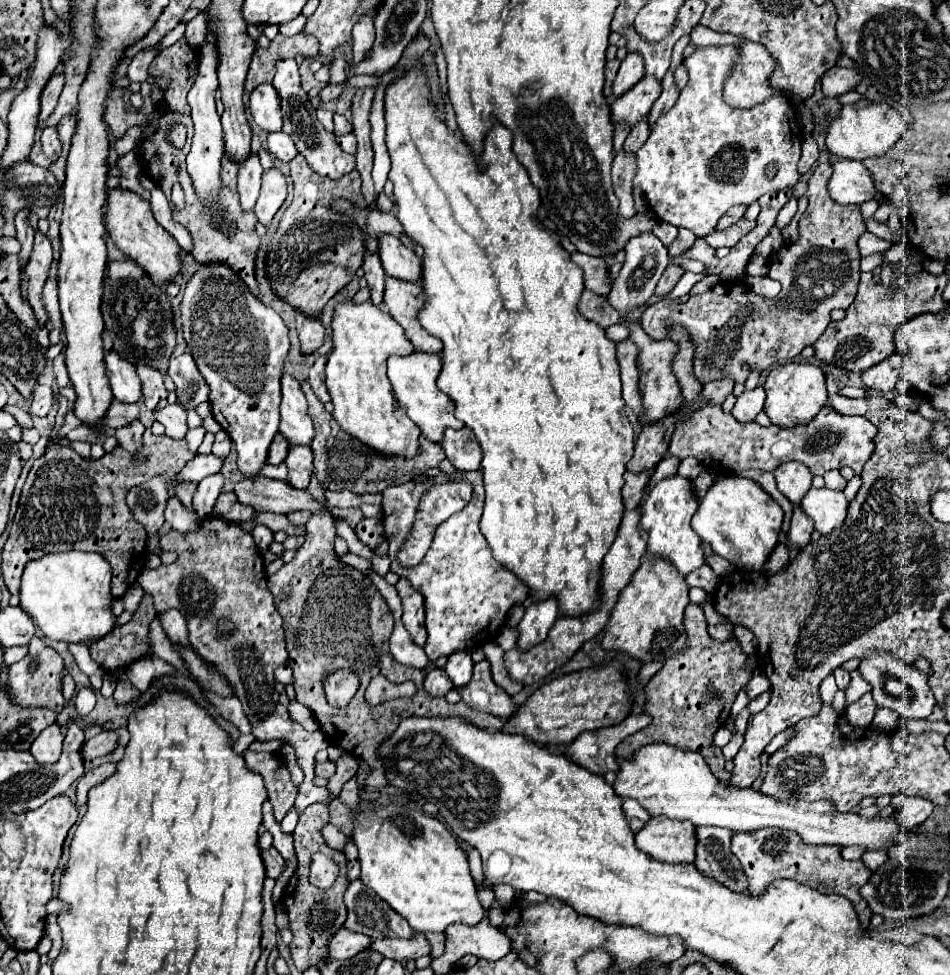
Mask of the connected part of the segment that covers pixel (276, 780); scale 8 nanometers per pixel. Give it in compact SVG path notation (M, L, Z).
M245 750L243 758L245 758L245 766L251 772L263 776L269 790L269 800L273 804L273 816L277 822L281 822L285 814L291 810L297 792L297 786L291 782L291 774L287 766L281 762L277 754L271 752Z

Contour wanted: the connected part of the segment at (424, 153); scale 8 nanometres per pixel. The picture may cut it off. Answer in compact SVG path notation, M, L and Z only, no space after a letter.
M417 36L417 38L407 46L407 50L405 50L405 54L403 54L399 66L407 66L409 70L407 70L407 74L405 74L403 78L399 78L399 80L395 80L393 84L387 86L387 94L385 94L385 122L387 122L387 148L389 148L389 156L391 156L391 172L389 172L389 180L395 184L395 192L393 192L393 194L395 194L395 200L397 200L397 218L399 218L399 222L403 224L405 232L407 232L417 244L421 244L421 246L425 248L425 256L423 256L423 280L421 280L421 284L423 284L423 290L427 292L427 308L423 308L423 312L419 312L419 320L421 320L421 326L423 326L429 334L437 336L437 338L443 342L443 352L441 352L441 356L443 356L443 372L441 372L441 376L439 376L439 380L437 380L437 386L439 386L441 392L445 392L445 394L455 402L455 416L457 416L461 422L465 422L465 424L473 430L473 434L477 436L477 440L479 440L479 444L481 444L481 450L483 450L481 472L483 472L483 484L485 484L487 498L485 498L483 516L481 516L479 526L481 526L481 534L485 536L485 540L487 540L487 544L489 544L489 548L491 548L491 552L493 552L493 558L495 558L499 564L503 564L507 570L511 570L511 572L513 572L513 574L515 574L515 576L517 576L517 578L529 588L529 594L533 596L533 602L547 600L547 598L557 598L557 602L559 602L559 616L585 616L587 612L595 612L595 610L601 608L601 598L599 598L601 564L603 564L603 556L609 552L613 540L615 540L615 536L617 536L617 530L619 530L619 524L621 524L621 518L623 518L623 510L625 510L625 508L623 508L623 498L621 498L621 488L623 488L623 484L625 484L623 474L625 474L625 464L627 464L627 462L631 460L631 456L633 456L633 428L631 428L631 422L629 422L627 418L621 418L621 412L625 410L625 400L623 400L623 396L621 396L621 378L619 378L619 362L617 362L617 358L615 358L615 344L613 344L611 340L607 340L605 330L599 328L599 324L591 324L589 320L583 320L583 316L579 316L579 310L575 308L575 304L579 302L579 292L583 292L583 270L581 270L579 266L575 266L573 260L569 258L569 252L563 250L563 246L559 244L559 236L557 236L555 232L547 230L547 228L539 222L539 218L537 218L537 214L535 214L537 208L539 208L539 192L537 192L537 188L531 184L531 180L529 180L525 168L515 160L515 154L511 152L511 140L513 140L513 138L511 138L511 132L507 132L507 128L503 128L501 124L495 124L493 130L491 130L491 132L487 134L487 138L485 138L483 154L477 158L477 156L473 154L473 150L471 150L463 140L457 140L455 134L445 126L445 122L441 122L441 120L437 118L437 114L435 114L435 106L429 102L427 76L415 66L415 64L417 64L417 58L419 58L427 48L429 48L429 40L427 40L425 36Z

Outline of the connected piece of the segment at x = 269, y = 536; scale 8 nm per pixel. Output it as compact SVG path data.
M261 524L254 526L252 536L260 552L269 550L270 544L274 541L273 532Z

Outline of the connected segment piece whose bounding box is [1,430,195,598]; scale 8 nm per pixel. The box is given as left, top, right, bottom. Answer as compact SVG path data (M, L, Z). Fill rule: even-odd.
M145 430L143 434L143 450L137 454L125 452L121 446L117 446L113 452L105 454L99 460L87 460L81 458L77 452L73 452L69 446L51 446L47 452L33 462L33 468L25 480L19 508L3 550L3 578L11 594L19 594L21 588L21 576L25 570L25 564L31 560L43 558L43 552L47 554L57 554L57 552L67 552L67 550L81 550L81 552L97 552L101 554L113 568L113 596L123 598L127 588L137 580L141 570L145 568L145 554L147 554L147 532L145 528L133 518L131 508L125 502L127 492L133 486L139 486L155 476L165 476L167 480L167 494L169 498L175 496L175 476L179 470L193 460L195 454L187 448L187 442L181 440L171 440L167 436L153 436L151 430ZM133 456L145 456L149 458L145 464L135 466L131 462Z

